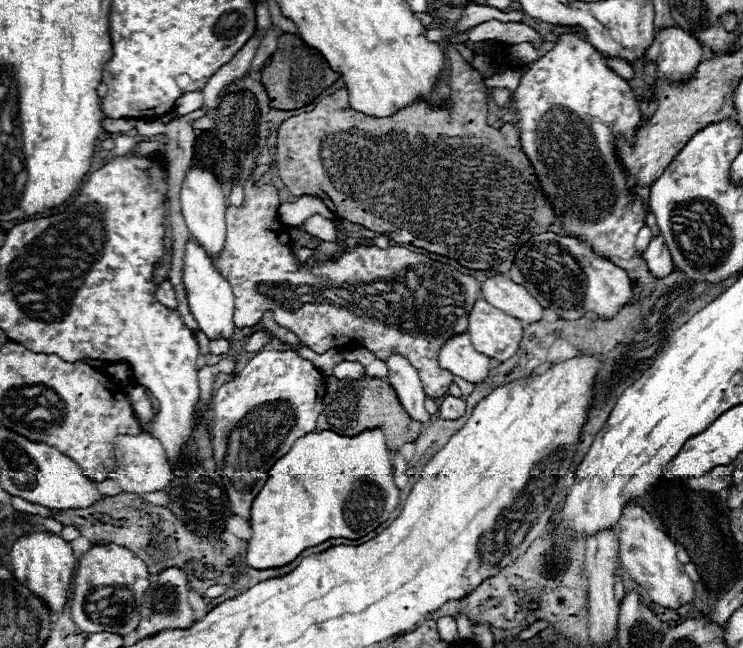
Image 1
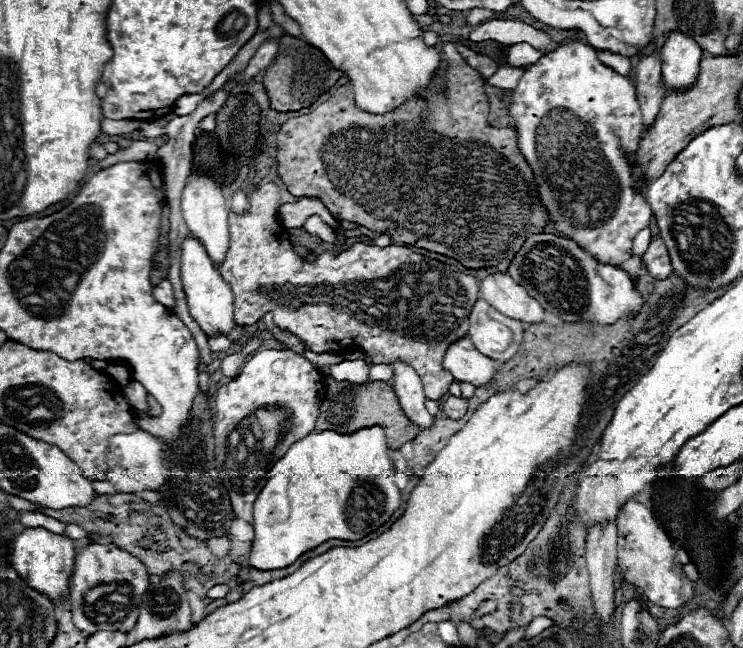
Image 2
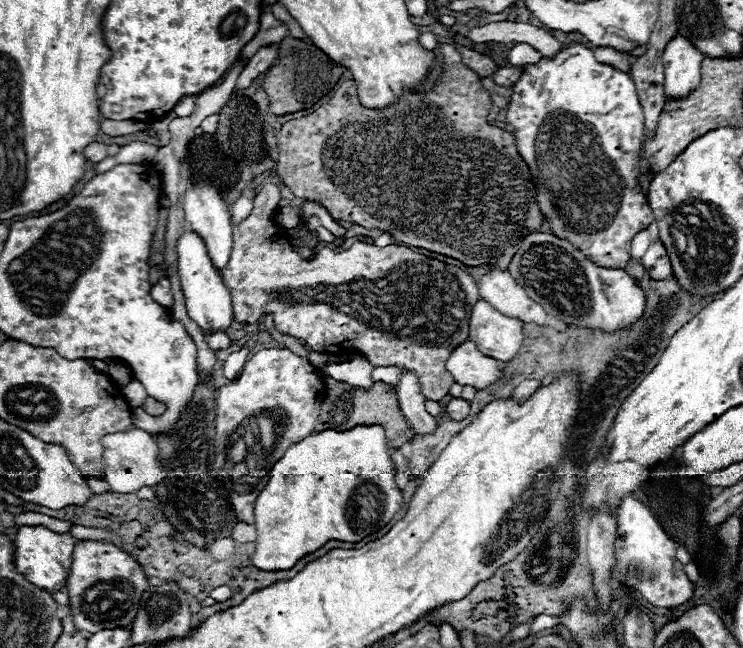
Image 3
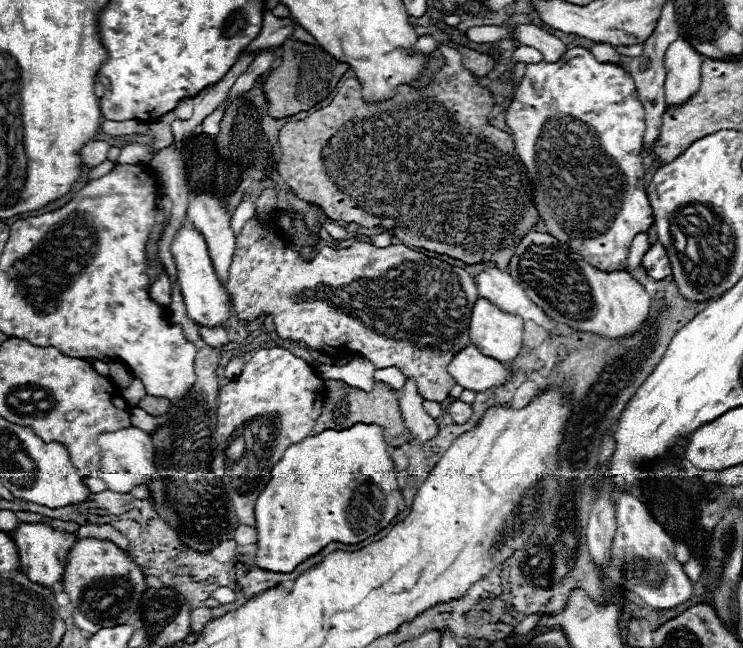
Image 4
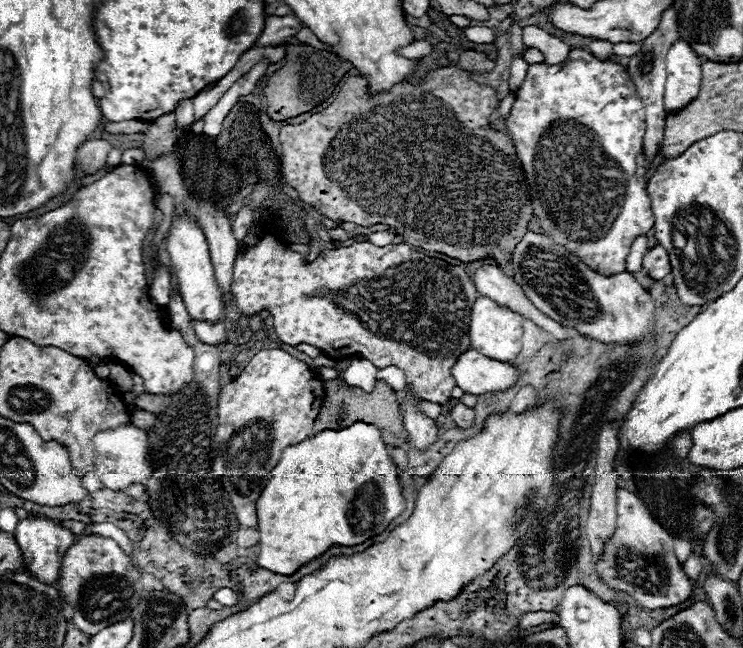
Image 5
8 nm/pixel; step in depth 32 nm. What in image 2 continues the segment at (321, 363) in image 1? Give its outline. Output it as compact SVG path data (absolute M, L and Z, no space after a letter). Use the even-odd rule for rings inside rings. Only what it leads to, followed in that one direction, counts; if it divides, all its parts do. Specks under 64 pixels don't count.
M306 350L306 360L310 360L320 372L324 372L324 374L328 374L328 368L332 366L332 364L338 364L338 362L342 362L344 358L342 356L336 356L336 354L332 354L332 352L324 352L324 354L316 354L316 352L312 352L312 350Z

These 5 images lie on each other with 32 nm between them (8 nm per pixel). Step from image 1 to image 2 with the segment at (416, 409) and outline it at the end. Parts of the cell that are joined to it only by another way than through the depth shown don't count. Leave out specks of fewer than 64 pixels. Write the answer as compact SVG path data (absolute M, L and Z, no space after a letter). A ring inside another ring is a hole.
M394 362L392 368L396 370L392 388L398 396L398 402L404 410L404 414L408 416L410 422L414 422L420 428L420 432L430 430L434 426L434 416L428 414L424 408L426 396L422 392L422 382L420 382L418 374L404 362Z

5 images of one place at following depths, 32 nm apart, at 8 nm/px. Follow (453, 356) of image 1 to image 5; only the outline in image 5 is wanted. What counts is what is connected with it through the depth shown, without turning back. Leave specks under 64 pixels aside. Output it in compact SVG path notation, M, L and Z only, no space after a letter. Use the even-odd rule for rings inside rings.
M472 348L458 358L452 376L464 392L480 396L488 392L506 392L518 382L520 372L510 362L486 358Z

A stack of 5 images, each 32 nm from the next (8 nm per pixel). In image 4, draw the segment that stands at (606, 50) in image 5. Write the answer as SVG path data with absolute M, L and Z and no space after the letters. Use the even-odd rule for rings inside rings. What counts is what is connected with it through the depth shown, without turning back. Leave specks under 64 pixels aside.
M598 42L598 44L594 44L592 48L594 48L594 56L596 56L596 60L600 60L600 62L614 62L614 64L622 64L622 62L620 62L620 56L616 54L616 50L614 50L614 46L612 46L612 44Z

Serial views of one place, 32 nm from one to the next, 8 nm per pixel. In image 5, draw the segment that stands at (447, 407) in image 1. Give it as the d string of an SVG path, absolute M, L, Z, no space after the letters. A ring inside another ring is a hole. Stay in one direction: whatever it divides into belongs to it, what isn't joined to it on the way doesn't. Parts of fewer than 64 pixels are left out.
M456 404L452 408L450 416L456 422L456 426L460 426L460 428L472 428L472 424L474 424L474 410L466 408L464 404Z

